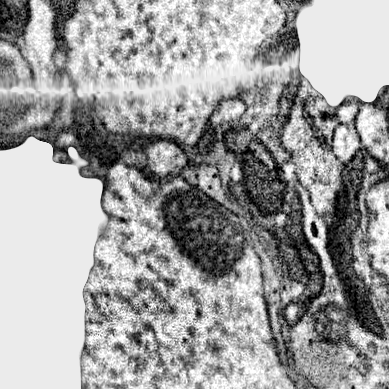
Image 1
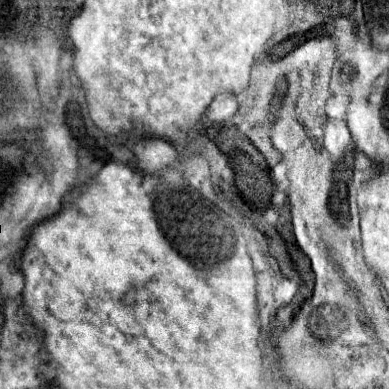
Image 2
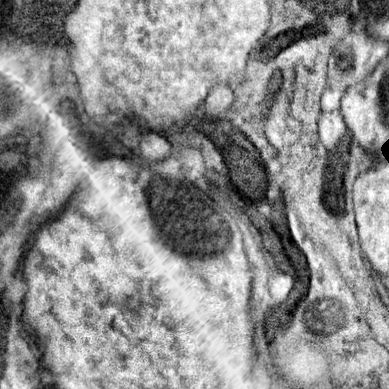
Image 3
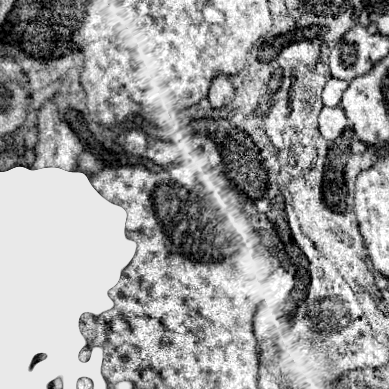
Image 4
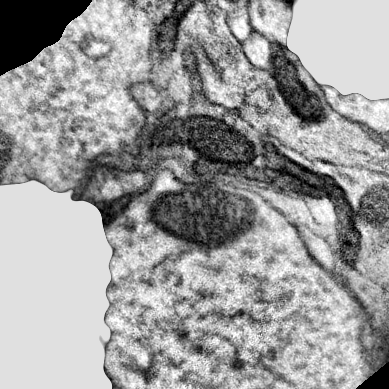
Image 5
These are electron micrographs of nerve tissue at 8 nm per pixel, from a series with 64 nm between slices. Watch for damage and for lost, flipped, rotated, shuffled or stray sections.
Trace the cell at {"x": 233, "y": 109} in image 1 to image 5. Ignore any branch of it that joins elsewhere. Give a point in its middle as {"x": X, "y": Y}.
{"x": 145, "y": 93}

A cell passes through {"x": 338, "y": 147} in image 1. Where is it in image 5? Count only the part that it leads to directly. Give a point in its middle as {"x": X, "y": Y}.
{"x": 257, "y": 47}

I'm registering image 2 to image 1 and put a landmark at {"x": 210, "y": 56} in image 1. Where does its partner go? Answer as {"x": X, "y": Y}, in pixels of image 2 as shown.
{"x": 218, "y": 54}

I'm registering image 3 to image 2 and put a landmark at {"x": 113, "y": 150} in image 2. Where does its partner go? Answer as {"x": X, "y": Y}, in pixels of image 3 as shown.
{"x": 108, "y": 146}

